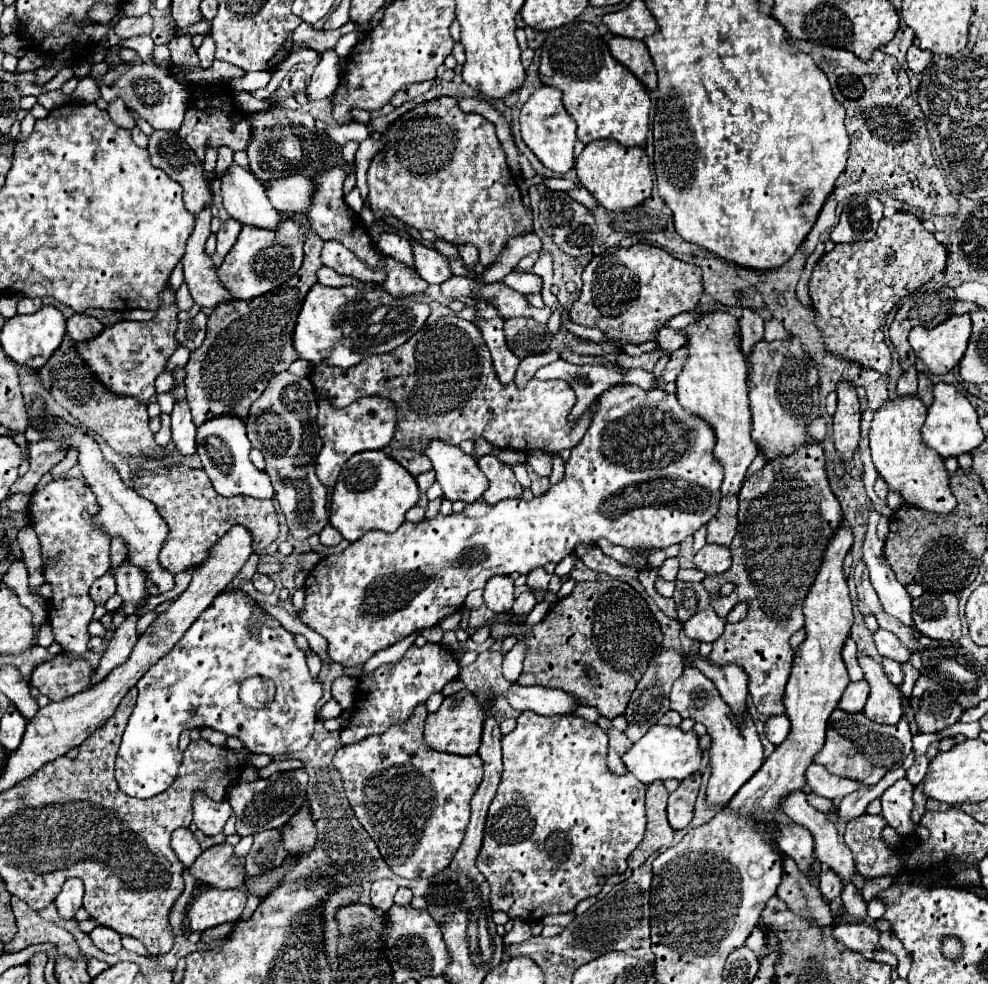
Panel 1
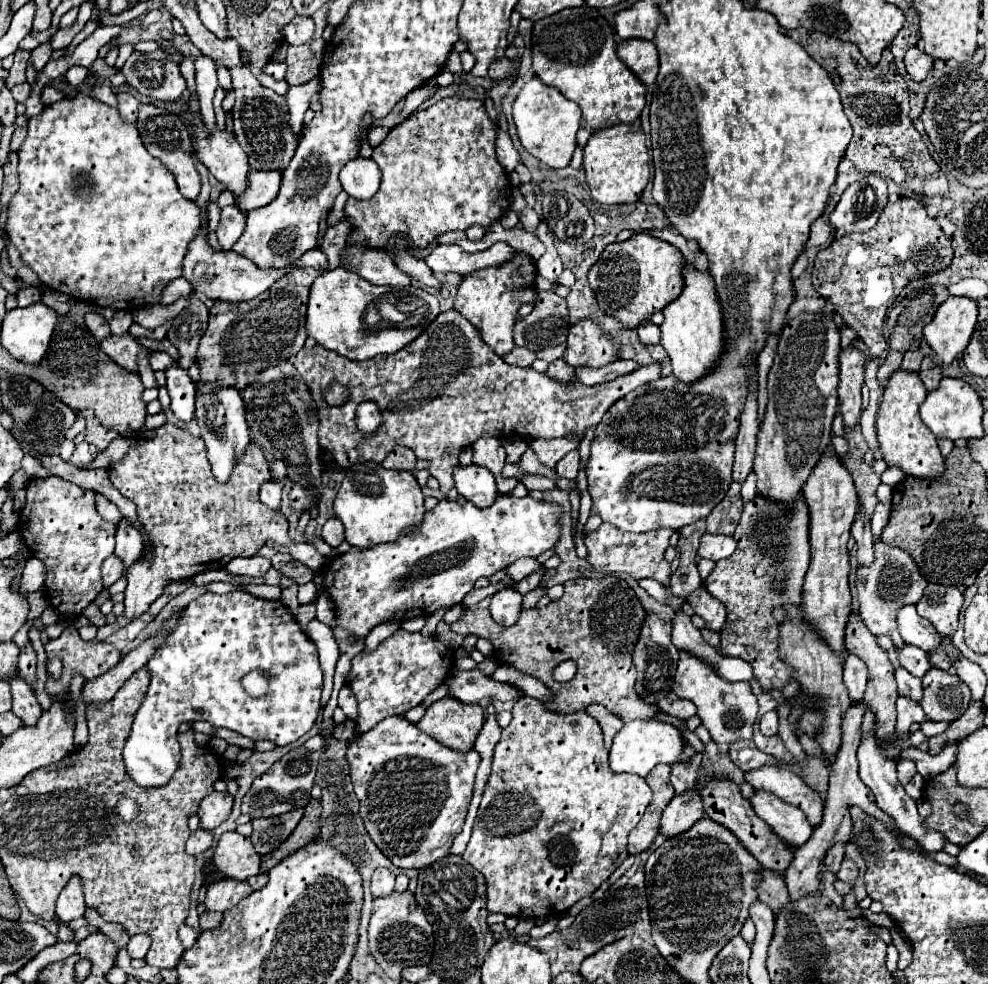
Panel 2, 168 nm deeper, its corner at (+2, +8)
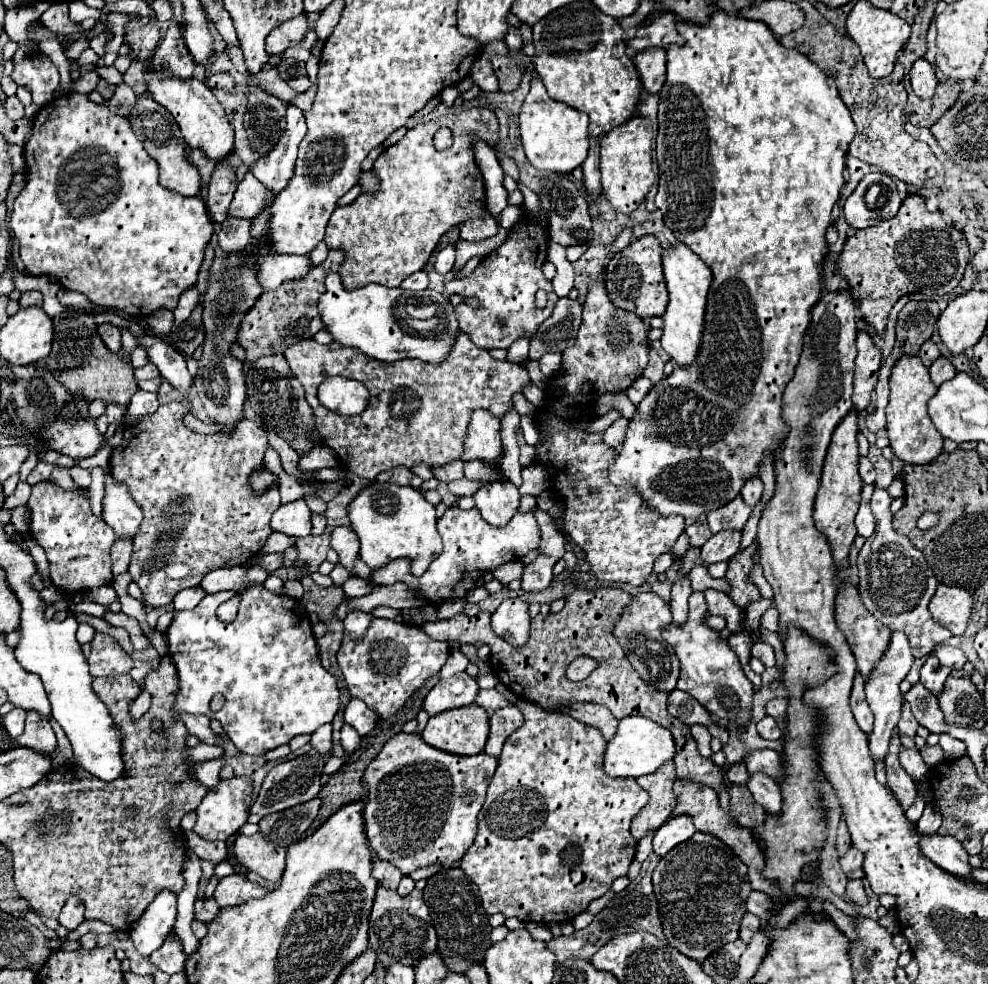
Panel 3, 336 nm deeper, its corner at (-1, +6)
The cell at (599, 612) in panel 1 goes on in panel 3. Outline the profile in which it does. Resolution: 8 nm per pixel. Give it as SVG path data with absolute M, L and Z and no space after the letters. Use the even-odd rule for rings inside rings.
M620 588L576 590L566 598L566 604L558 614L548 614L548 616L538 614L536 618L532 618L530 640L522 648L508 646L508 642L496 636L490 628L490 612L482 612L482 610L476 616L458 614L450 620L426 622L422 628L426 634L430 634L430 638L444 640L444 642L460 640L462 644L472 644L472 642L488 644L492 648L490 664L492 664L494 676L508 690L512 690L520 700L536 702L544 710L554 712L556 706L568 700L582 700L582 702L594 702L594 704L606 706L608 710L612 710L614 718L618 720L626 716L644 716L658 722L664 728L670 728L676 744L674 764L676 764L678 778L688 778L718 790L724 780L722 770L714 762L700 756L696 742L690 734L690 726L678 722L668 714L666 710L668 694L658 692L654 686L648 686L648 682L640 678L640 674L628 662L626 654L622 652L620 644L612 634L612 626L618 622L624 606L628 606L630 600L632 596ZM578 656L594 658L598 666L592 670L592 674L586 680L570 682L566 678L566 668Z

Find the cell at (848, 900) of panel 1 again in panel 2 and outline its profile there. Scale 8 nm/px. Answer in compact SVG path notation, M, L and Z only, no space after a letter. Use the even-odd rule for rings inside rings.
M843 860L839 872L837 872L837 878L841 882L847 882L847 884L855 884L857 882L857 866L851 862L851 860Z

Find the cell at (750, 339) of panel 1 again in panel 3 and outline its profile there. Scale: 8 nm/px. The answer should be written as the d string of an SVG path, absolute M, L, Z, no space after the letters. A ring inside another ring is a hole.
M752 478L752 480L748 480L748 482L744 484L740 496L742 496L742 500L744 500L748 506L754 508L754 506L758 504L760 496L762 496L762 482L760 482L760 478Z

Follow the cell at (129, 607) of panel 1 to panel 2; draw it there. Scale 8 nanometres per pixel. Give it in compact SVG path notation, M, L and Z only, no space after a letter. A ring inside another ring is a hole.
M123 518L121 524L117 524L117 544L115 544L115 556L123 562L123 576L127 574L127 570L143 556L143 542L139 532Z

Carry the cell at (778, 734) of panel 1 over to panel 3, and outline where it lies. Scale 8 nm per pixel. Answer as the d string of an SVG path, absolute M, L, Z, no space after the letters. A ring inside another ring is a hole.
M764 716L758 722L758 734L764 740L780 740L782 738L782 730L778 728L778 724L776 724L776 720L772 716Z

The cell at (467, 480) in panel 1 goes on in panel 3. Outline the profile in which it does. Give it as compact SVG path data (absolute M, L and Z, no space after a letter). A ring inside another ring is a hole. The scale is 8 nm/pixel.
M492 482L474 494L482 518L496 528L506 526L520 506L520 492L512 482Z

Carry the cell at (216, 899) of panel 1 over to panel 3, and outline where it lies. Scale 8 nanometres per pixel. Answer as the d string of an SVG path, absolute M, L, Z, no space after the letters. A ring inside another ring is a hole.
M232 874L220 880L214 898L224 908L224 906L238 906L252 898L262 898L264 894L268 894L268 890L262 888L260 884L250 882L244 874Z

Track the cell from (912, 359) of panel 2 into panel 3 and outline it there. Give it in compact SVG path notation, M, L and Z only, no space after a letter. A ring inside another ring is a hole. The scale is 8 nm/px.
M926 340L926 342L924 342L924 346L920 348L918 356L922 358L924 366L930 366L936 358L940 358L940 350L938 350L938 346L934 344L934 340Z

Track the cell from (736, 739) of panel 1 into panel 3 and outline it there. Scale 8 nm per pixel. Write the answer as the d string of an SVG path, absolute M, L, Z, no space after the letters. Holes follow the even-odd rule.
M694 592L690 596L690 612L686 622L680 626L668 624L662 630L664 640L674 648L680 660L680 678L676 688L692 694L708 712L720 716L722 720L746 724L750 720L754 698L752 682L746 678L736 652L728 646L728 640L724 640L720 632L706 626L708 616L704 592Z

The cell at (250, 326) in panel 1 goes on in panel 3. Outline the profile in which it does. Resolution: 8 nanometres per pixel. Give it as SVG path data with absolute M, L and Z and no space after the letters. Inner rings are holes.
M320 264L320 266L312 268L306 278L294 280L294 282L284 282L284 286L264 292L260 296L260 302L256 302L256 306L246 314L244 326L240 328L240 338L238 338L238 344L242 344L246 348L248 364L260 356L282 352L286 346L292 346L298 340L312 338L318 330L324 328L316 302L320 300L320 296L326 290L324 278L328 272L330 270L324 264Z

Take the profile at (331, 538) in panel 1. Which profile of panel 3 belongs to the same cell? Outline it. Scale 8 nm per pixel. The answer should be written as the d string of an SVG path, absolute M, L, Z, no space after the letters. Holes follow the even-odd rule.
M338 526L334 528L330 542L332 542L332 548L340 556L340 564L350 572L350 576L354 576L354 560L358 558L358 552L360 552L360 542L354 530Z

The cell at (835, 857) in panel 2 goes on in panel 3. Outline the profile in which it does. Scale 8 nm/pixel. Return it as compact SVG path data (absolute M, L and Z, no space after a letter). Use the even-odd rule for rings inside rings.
M842 818L840 824L838 824L838 836L836 836L836 850L838 850L838 856L842 856L850 846L852 846L850 832L848 832L848 826L846 826L844 818Z

